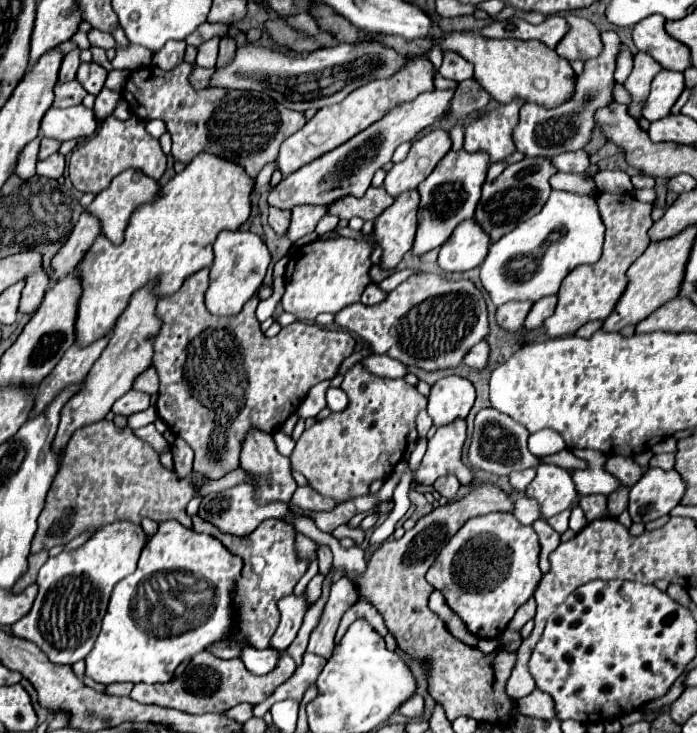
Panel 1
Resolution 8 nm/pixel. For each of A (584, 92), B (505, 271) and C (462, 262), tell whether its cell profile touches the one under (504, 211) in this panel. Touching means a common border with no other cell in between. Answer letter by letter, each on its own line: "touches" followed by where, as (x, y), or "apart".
A: touches (538, 156)
B: touches (524, 220)
C: touches (482, 228)

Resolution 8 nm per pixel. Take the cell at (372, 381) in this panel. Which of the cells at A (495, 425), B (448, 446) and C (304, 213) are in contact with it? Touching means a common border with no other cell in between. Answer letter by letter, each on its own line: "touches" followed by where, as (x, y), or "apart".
A: apart
B: apart
C: apart

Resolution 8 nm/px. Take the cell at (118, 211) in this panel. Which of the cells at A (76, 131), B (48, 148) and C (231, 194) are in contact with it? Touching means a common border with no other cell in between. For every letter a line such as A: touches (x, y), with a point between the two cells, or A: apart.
A: apart
B: apart
C: touches (129, 219)

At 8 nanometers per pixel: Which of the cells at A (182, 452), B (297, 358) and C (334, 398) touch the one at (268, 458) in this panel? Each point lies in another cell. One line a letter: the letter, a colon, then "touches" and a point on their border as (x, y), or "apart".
A: apart
B: touches (246, 437)
C: apart

